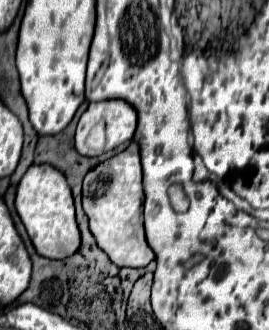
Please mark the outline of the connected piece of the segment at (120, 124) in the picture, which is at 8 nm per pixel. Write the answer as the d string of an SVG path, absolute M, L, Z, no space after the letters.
M104 100L104 102L92 102L88 110L80 116L78 128L76 128L76 150L82 156L100 156L108 150L114 150L116 146L130 142L134 138L138 126L138 114L136 110L124 102L124 100Z

